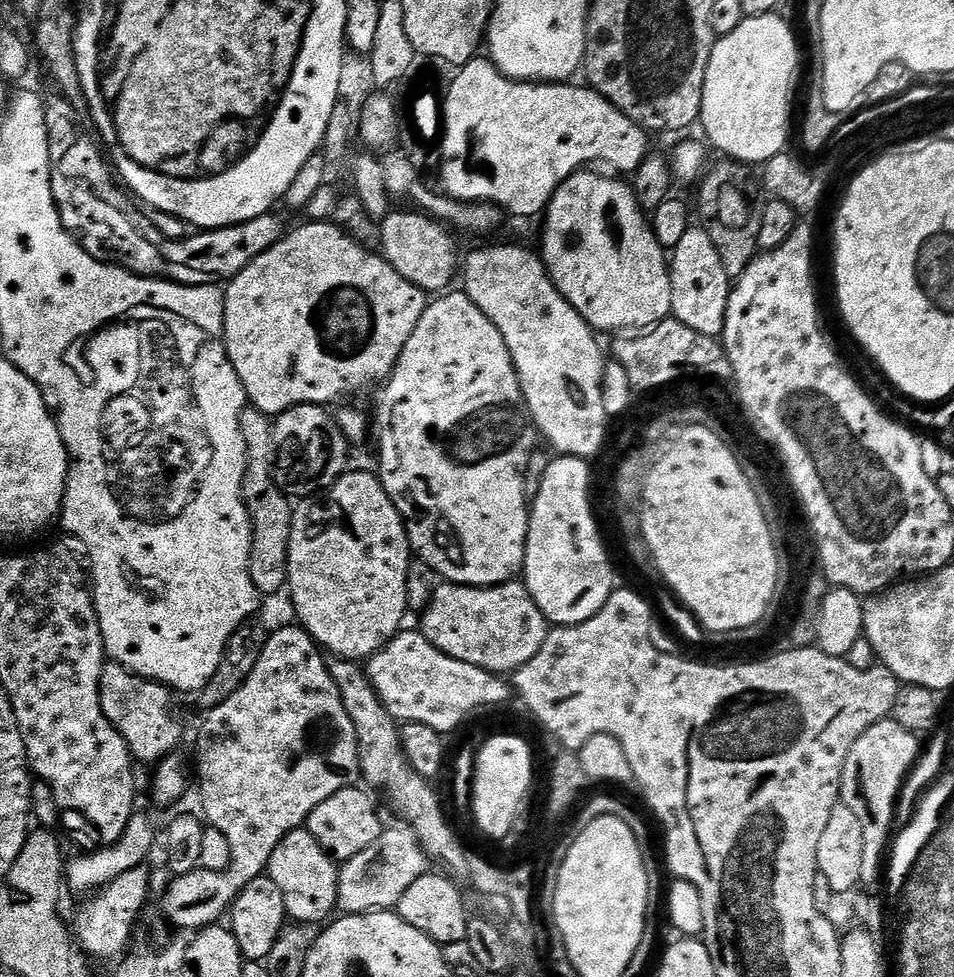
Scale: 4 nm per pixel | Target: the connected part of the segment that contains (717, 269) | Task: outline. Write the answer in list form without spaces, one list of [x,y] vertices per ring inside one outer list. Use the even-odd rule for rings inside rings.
[[[688,227],[682,242],[678,242],[678,246],[671,249],[670,271],[674,319],[690,326],[690,330],[698,330],[698,334],[723,337],[730,277],[722,266],[722,258],[718,258],[718,250],[714,242],[710,242],[703,227]]]

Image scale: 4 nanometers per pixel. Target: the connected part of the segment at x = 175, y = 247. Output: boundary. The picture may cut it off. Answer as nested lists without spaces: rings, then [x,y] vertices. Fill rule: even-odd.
[[[59,168],[53,169],[52,172],[51,194],[55,198],[56,208],[59,210],[64,228],[80,241],[86,252],[96,261],[102,261],[104,264],[116,264],[136,276],[166,279],[178,285],[202,286],[213,284],[215,280],[219,280],[218,278],[232,279],[242,269],[245,269],[258,254],[262,254],[270,246],[276,245],[286,234],[283,222],[276,217],[275,213],[271,212],[233,227],[205,229],[191,233],[185,239],[168,239],[160,230],[155,229],[150,218],[146,218],[143,209],[140,209],[135,203],[130,202],[122,206],[120,212],[110,210],[110,206],[107,206],[106,202],[88,192],[86,183],[67,178]],[[90,212],[94,212],[98,217],[90,220]]]

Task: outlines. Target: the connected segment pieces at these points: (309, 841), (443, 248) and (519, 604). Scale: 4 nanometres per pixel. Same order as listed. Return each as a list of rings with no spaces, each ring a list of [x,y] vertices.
[[[302,827],[286,834],[286,838],[274,846],[266,875],[282,893],[285,913],[297,925],[307,926],[306,924],[323,925],[333,915],[331,912],[337,911],[339,872],[337,861],[326,850],[322,850],[318,838],[314,838],[307,827]]]
[[[392,210],[378,224],[380,244],[384,247],[382,255],[398,274],[402,274],[402,278],[406,278],[406,282],[418,286],[425,294],[443,293],[449,287],[447,284],[458,276],[456,244],[448,240],[446,233],[440,232],[441,225],[431,216],[416,210],[409,211]]]
[[[519,579],[506,584],[476,588],[473,584],[437,583],[430,602],[422,611],[419,631],[442,654],[470,662],[487,672],[517,672],[546,642],[550,631],[548,619],[538,610],[530,590]]]

